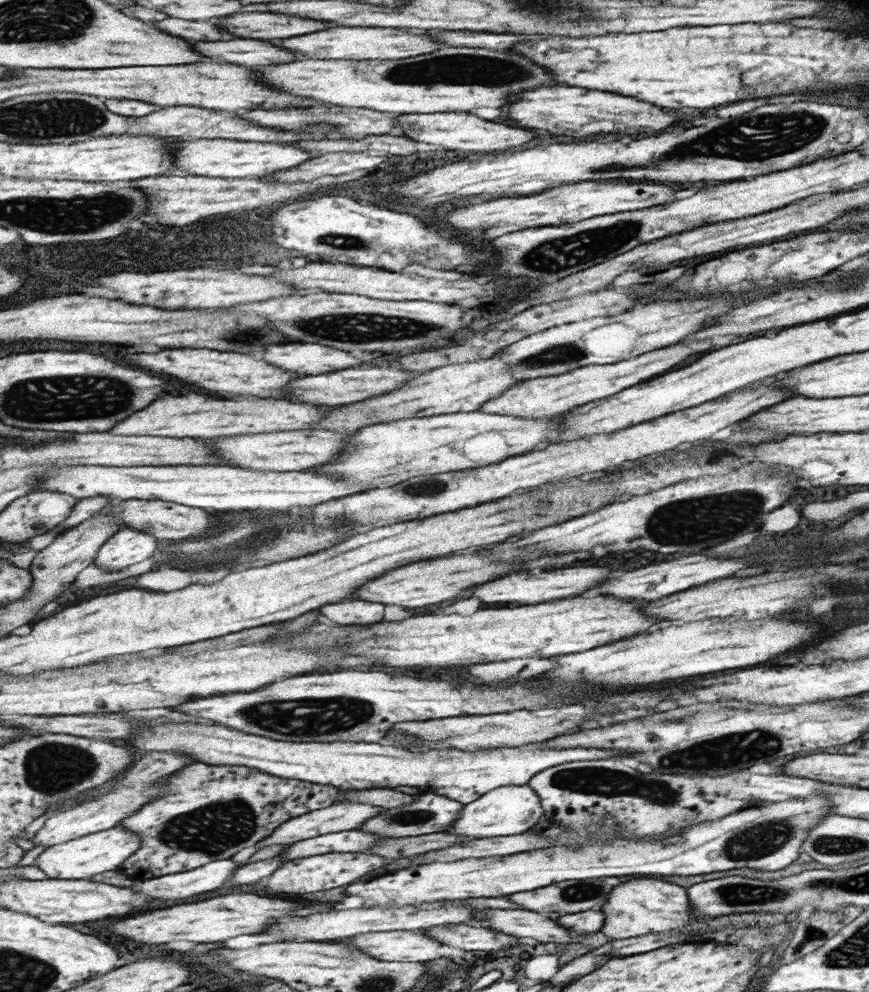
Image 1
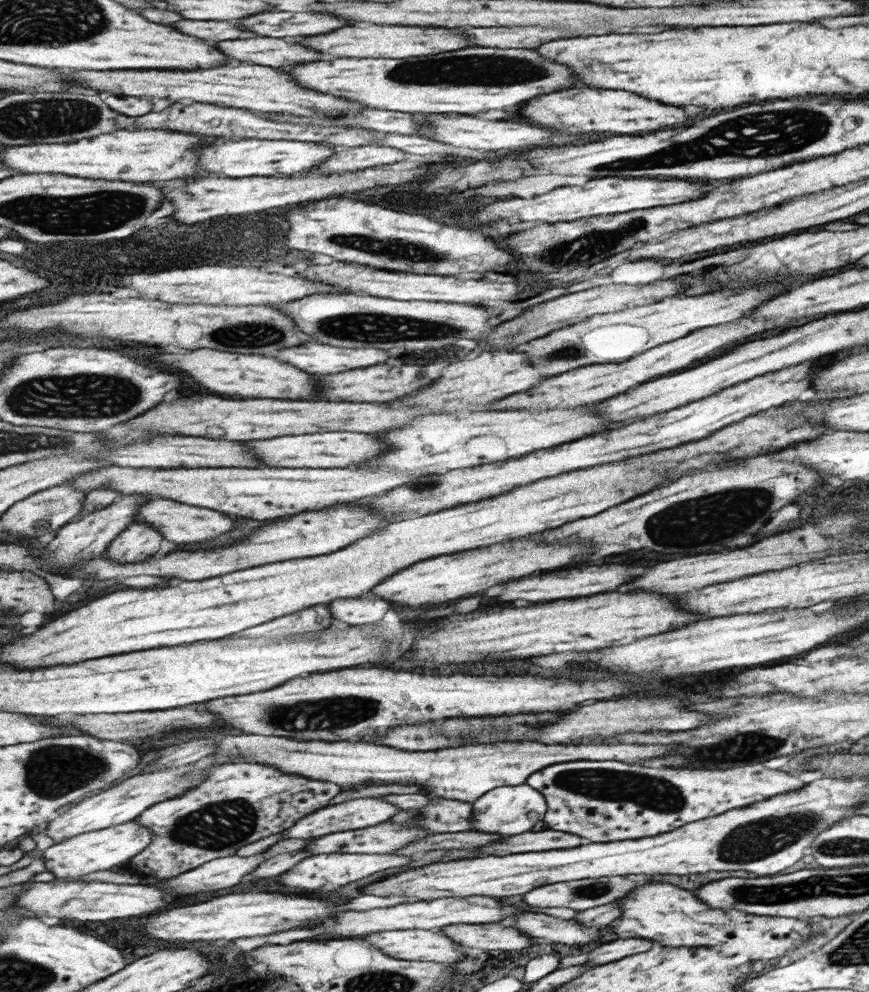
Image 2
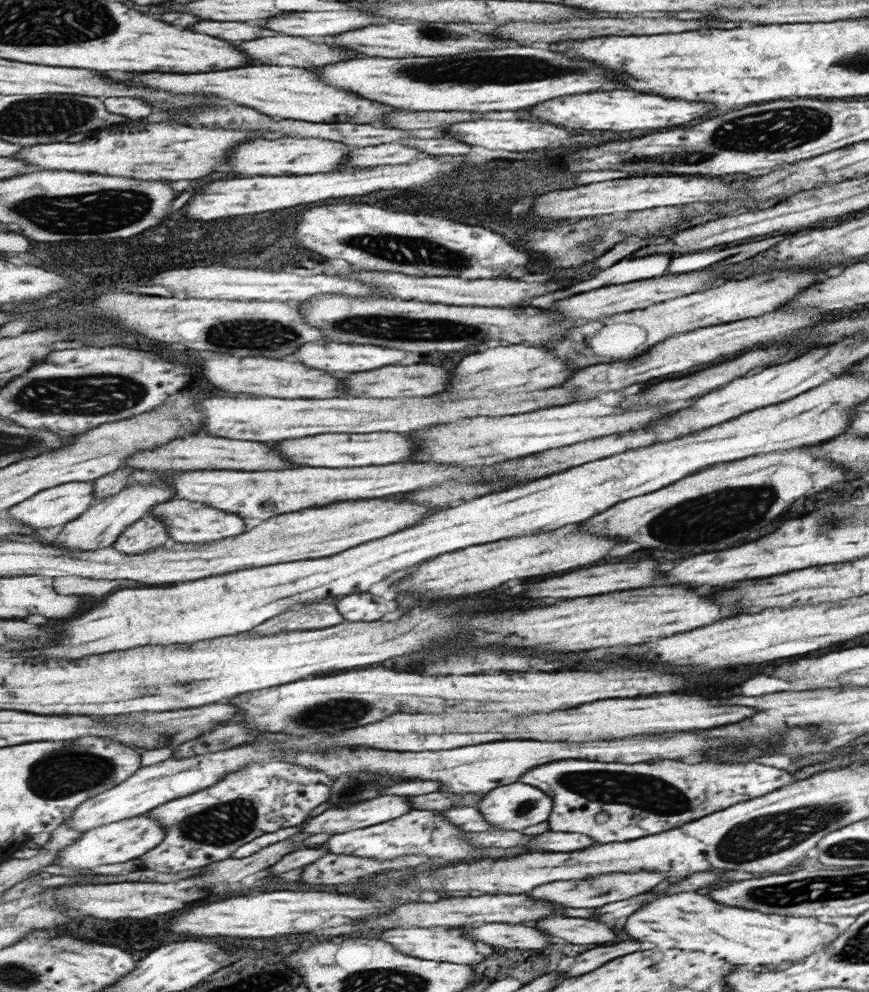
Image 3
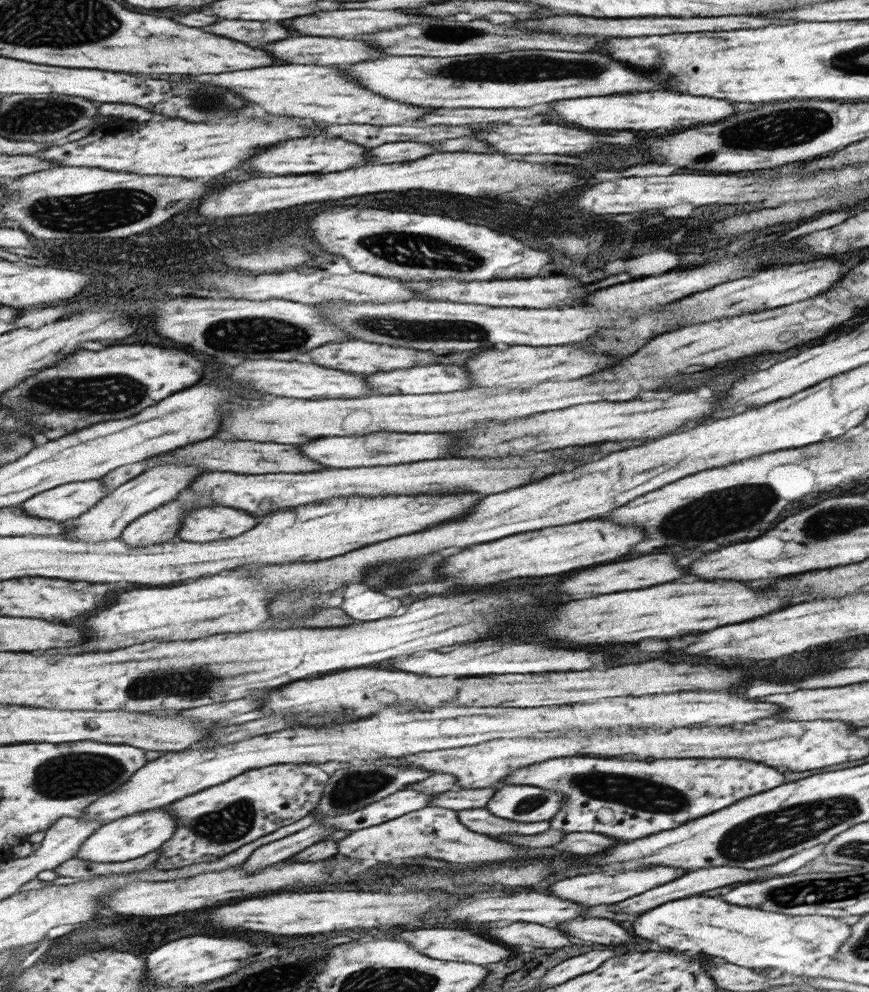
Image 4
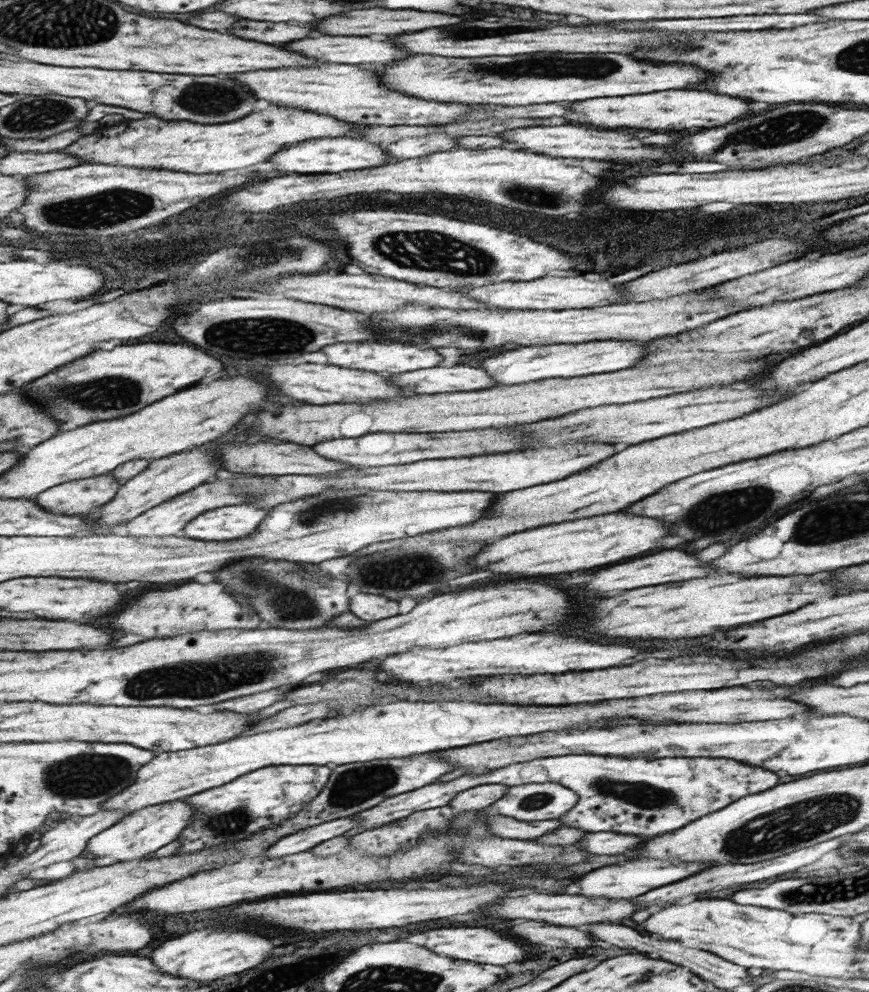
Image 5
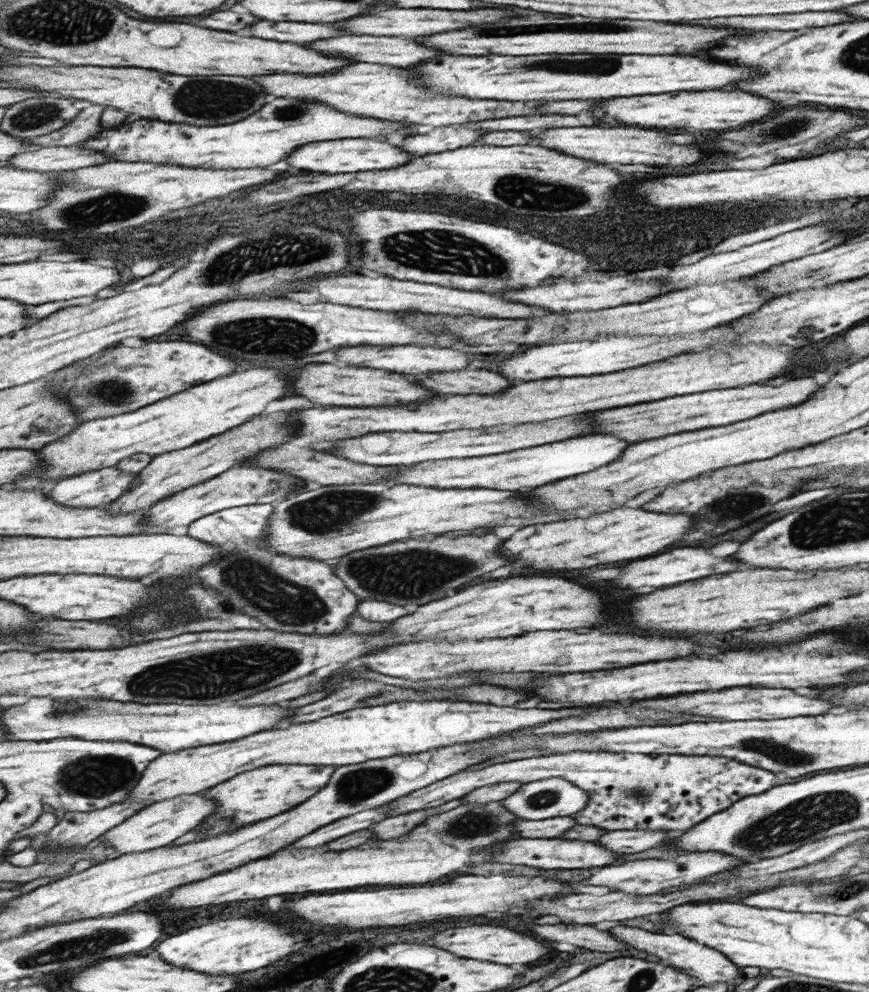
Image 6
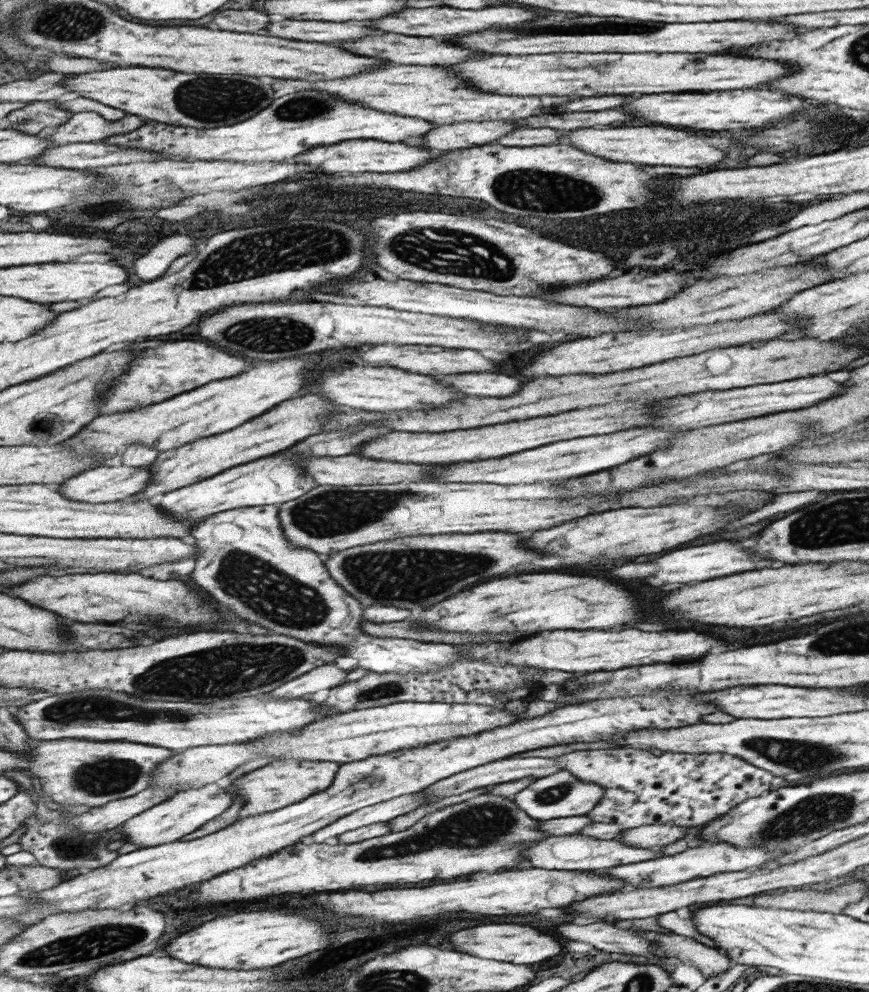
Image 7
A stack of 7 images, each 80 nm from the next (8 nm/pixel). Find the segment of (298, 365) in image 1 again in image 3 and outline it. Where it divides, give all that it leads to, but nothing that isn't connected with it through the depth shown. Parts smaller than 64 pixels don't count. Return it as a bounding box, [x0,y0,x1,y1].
[295,342,403,372]

